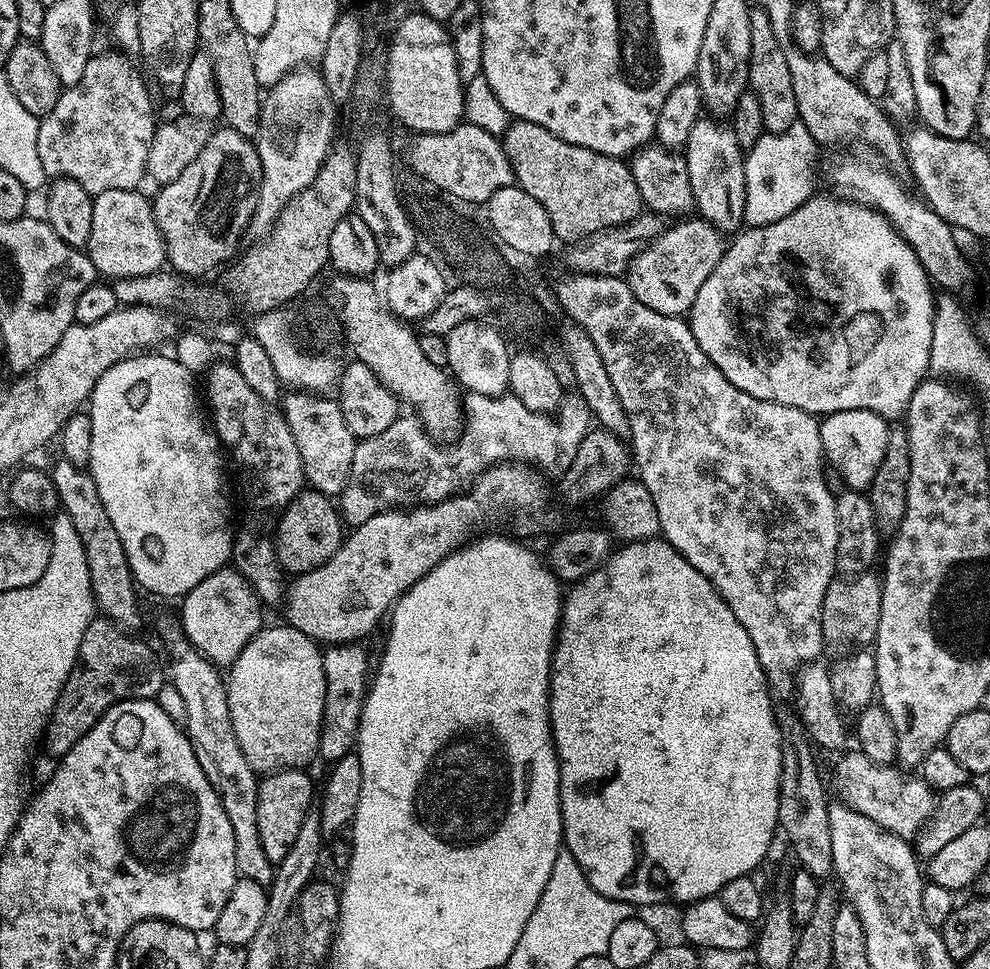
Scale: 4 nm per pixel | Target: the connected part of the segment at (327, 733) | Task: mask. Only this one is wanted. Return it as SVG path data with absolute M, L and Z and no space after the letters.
M353 642L323 649L326 674L326 702L320 727L319 759L327 762L340 760L353 751L360 731L360 712L364 709L364 697L370 680L368 652L363 643Z

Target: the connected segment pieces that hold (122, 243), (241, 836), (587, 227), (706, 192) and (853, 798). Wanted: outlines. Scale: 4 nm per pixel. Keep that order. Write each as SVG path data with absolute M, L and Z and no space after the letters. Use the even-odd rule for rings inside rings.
M135 188L102 190L92 196L92 209L94 215L86 251L101 277L117 281L154 274L165 267L168 252L152 213L152 200L145 193Z
M172 620L164 624L164 640L168 643L168 652L173 660L170 683L176 687L178 694L182 694L186 705L188 738L192 741L192 748L196 751L196 757L206 778L216 788L218 798L222 802L222 810L226 810L226 818L230 818L230 826L234 829L236 871L243 879L253 880L265 886L271 885L274 879L274 865L270 858L266 858L266 850L262 850L262 838L258 834L260 780L250 762L246 762L242 746L238 746L238 738L230 722L225 677L221 669L210 663L197 648L192 647L192 643L178 627L177 621Z
M513 119L502 143L515 183L546 206L546 218L557 241L585 241L610 228L630 223L642 212L640 191L623 159L574 146L534 122Z
M699 117L690 130L682 158L687 162L694 206L701 219L721 234L736 234L741 231L745 216L744 152L734 131L720 124L723 123L713 117Z
M859 750L845 751L836 764L836 773L832 780L836 783L836 792L839 803L858 810L866 818L878 822L895 836L905 838L915 837L920 827L932 817L932 809L938 800L933 789L924 783L923 779L911 780L911 775L905 774L899 767L890 764L870 762L866 754ZM904 775L904 776L903 776ZM933 796L933 797L932 797Z

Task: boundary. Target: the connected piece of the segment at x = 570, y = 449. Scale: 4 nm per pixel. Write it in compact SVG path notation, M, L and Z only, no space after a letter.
M469 392L463 397L463 402L464 431L455 445L457 448L456 453L452 456L452 464L447 464L448 452L444 449L447 447L441 446L433 440L425 432L423 424L412 414L401 415L390 426L386 426L386 430L382 430L382 434L371 436L357 443L354 450L354 460L348 475L348 485L344 487L344 491L338 497L338 511L345 525L365 524L382 510L392 510L403 505L400 503L410 499L415 492L424 499L421 500L424 502L446 500L449 496L457 495L469 481L494 464L519 462L533 465L545 473L554 471L556 467L563 470L570 466L574 454L578 454L578 446L582 442L582 438L586 438L586 434L590 431L590 409L578 394L572 394L565 398L560 403L554 418L543 412L530 410L511 394L487 396L486 394Z

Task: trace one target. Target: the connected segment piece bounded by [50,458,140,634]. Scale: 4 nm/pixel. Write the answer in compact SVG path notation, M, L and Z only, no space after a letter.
M60 458L57 461L50 468L50 475L60 496L59 507L70 518L70 522L74 522L78 538L82 538L82 550L86 550L86 566L90 566L92 599L96 602L99 615L111 620L125 632L135 633L135 628L140 624L140 606L136 602L138 588L132 579L122 538L118 538L118 530L114 530L114 522L110 522L110 514L106 514L106 506L102 506L102 498L98 498L98 486L94 486L92 473L74 466L69 460Z

